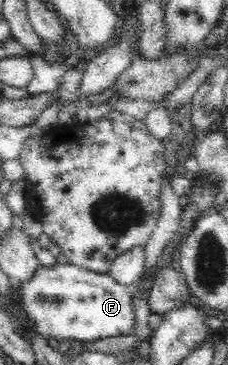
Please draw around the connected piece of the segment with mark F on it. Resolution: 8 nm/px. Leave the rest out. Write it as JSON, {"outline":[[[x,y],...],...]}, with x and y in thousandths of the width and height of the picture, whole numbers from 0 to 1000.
{"outline":[[[246,721],[232,732],[171,729],[145,759],[83,786],[96,811],[96,838],[123,858],[149,907],[206,923],[215,934],[320,929],[346,937],[417,934],[504,918],[579,915],[592,901],[592,855],[579,803],[557,784],[522,781],[478,751],[417,748],[320,723]]]}

